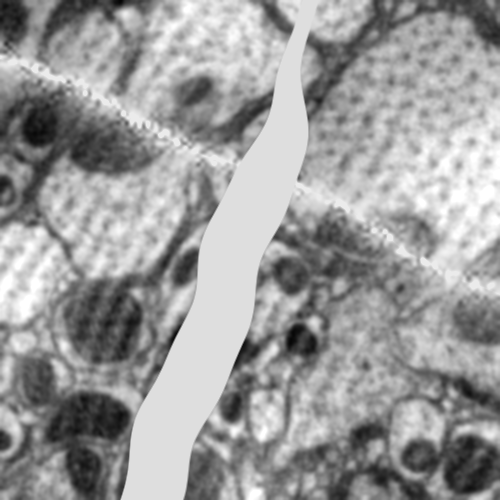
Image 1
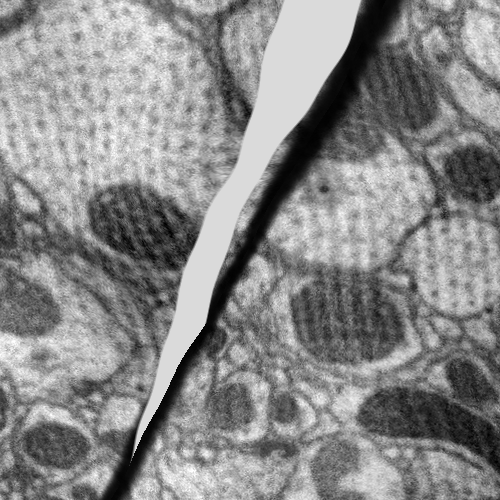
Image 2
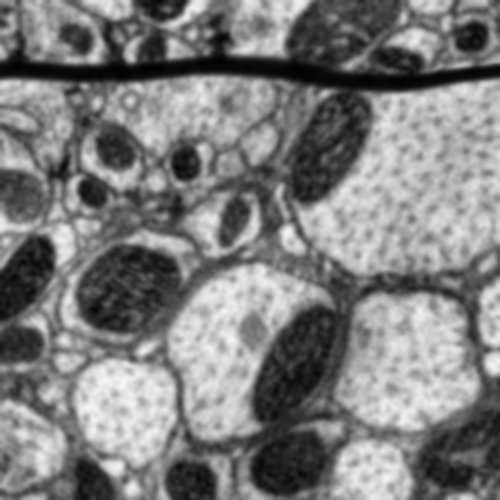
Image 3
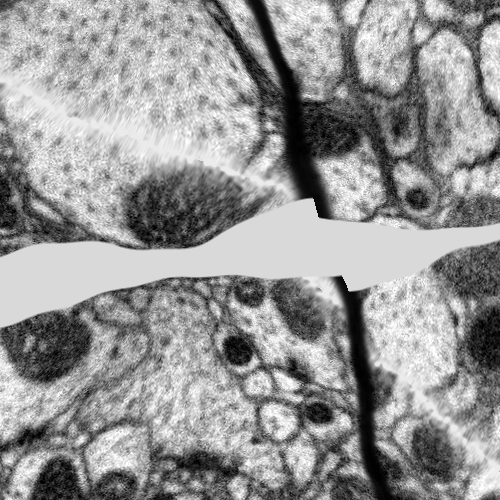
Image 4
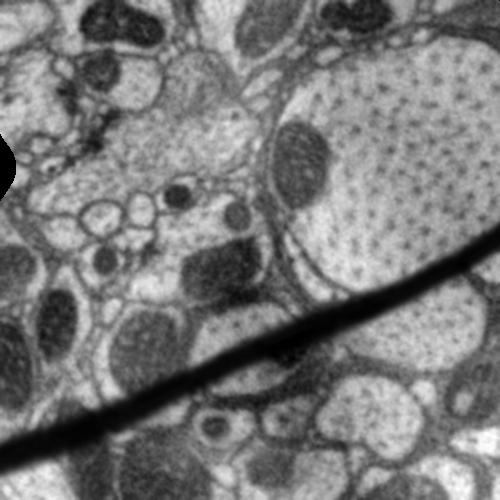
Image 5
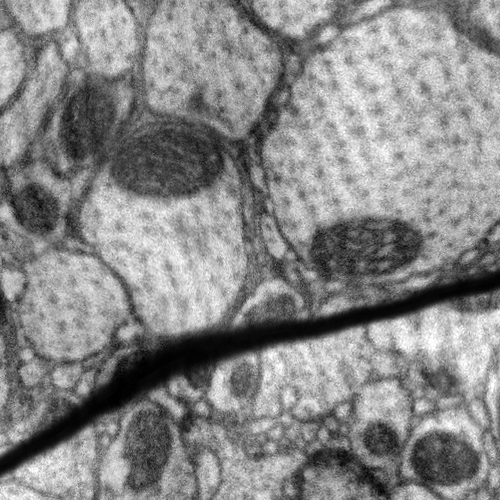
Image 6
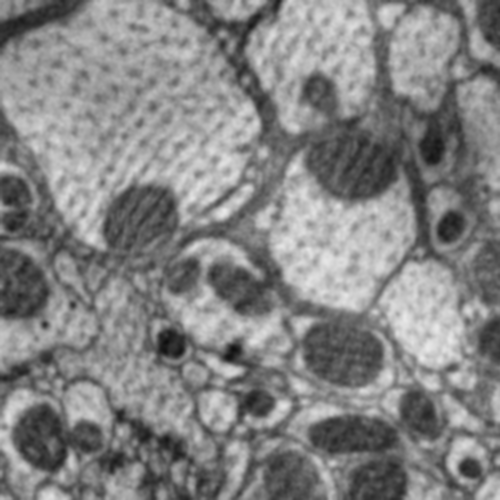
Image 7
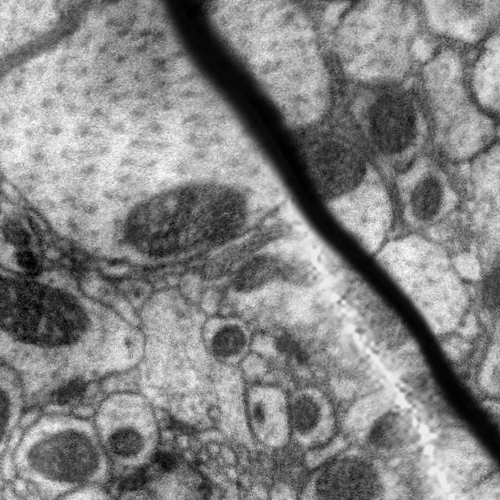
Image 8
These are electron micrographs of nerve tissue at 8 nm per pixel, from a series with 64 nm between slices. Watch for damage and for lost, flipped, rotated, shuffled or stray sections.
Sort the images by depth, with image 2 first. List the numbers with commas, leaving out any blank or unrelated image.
2, 3, 6, 8, 1, 7, 4, 5

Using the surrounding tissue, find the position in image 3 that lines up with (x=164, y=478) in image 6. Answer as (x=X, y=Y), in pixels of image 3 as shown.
(x=0, y=162)

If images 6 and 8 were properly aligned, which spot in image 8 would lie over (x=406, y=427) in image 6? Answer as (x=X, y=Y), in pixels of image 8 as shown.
(x=101, y=429)

